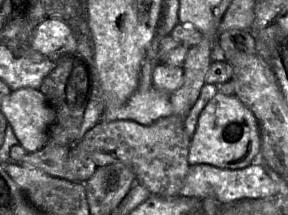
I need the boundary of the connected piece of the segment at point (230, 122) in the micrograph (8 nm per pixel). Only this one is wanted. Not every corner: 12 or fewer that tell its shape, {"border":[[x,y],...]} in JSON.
{"border":[[214,92],[190,140],[189,165],[243,169],[259,127],[237,97]]}

